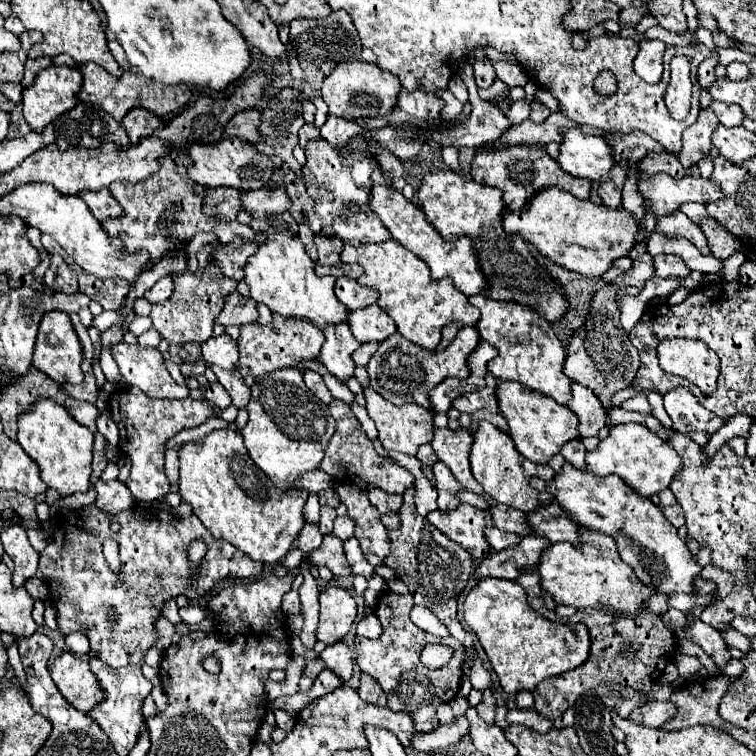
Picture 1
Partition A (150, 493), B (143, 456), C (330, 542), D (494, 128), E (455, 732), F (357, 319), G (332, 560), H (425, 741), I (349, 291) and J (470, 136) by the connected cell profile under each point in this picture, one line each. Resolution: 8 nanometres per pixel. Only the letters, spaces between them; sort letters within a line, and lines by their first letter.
A B
C G
D J
E H
F
I

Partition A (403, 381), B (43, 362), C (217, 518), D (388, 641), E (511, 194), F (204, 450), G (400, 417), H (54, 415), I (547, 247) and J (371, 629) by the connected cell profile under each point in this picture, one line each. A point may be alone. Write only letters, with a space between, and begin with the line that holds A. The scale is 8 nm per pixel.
A
B
C F
D
E
G
H
I
J

